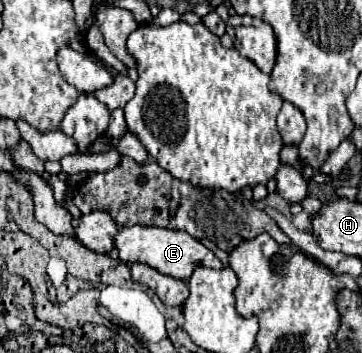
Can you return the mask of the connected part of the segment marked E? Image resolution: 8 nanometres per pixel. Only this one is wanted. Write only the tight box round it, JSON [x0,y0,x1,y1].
[115,225,223,281]

